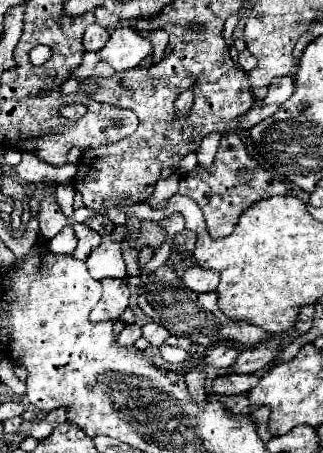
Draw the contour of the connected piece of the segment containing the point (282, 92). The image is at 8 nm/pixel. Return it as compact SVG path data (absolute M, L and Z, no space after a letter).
M293 76L273 80L273 84L269 86L269 94L265 96L263 104L283 104L293 94L293 80L295 80Z

